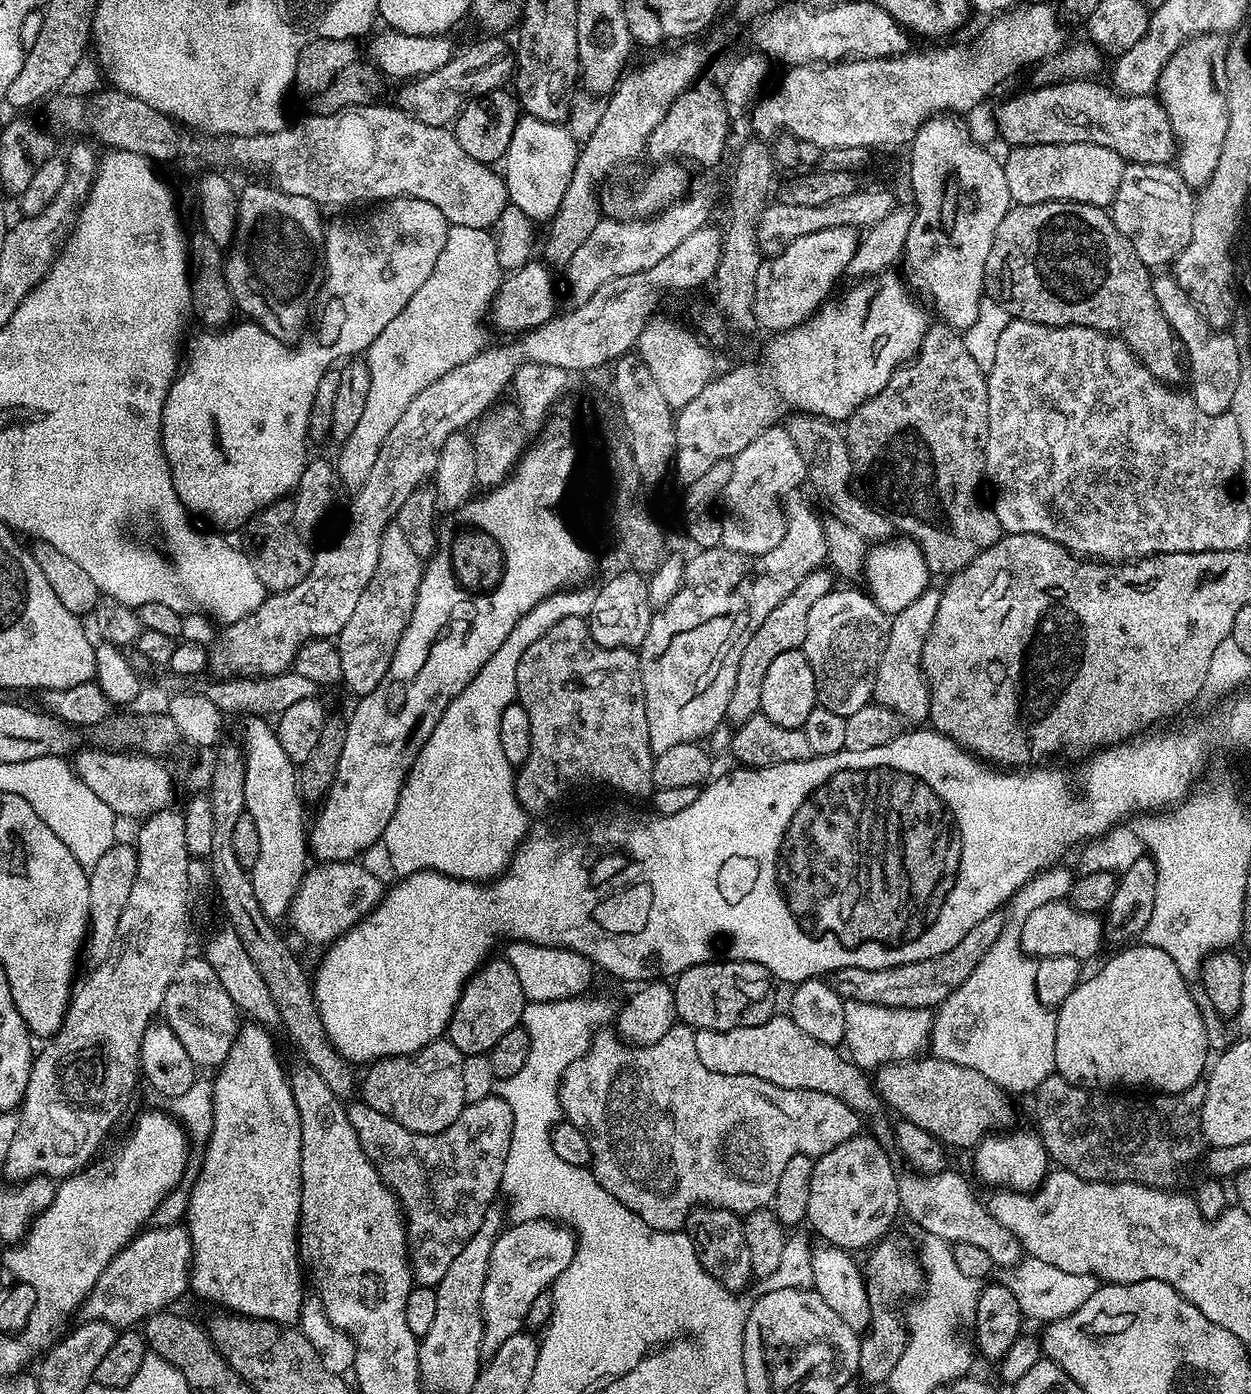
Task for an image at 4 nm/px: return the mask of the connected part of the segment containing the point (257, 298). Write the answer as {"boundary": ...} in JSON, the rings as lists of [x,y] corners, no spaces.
{"boundary":[[[271,183],[248,184],[239,189],[237,202],[236,234],[232,245],[227,249],[224,262],[224,277],[230,286],[237,309],[245,312],[253,324],[262,326],[274,338],[285,342],[301,339],[304,327],[308,324],[308,315],[312,312],[312,303],[316,300],[320,288],[326,284],[326,265],[324,262],[324,234],[326,220],[320,217],[321,205],[310,198],[298,194],[286,194]]]}

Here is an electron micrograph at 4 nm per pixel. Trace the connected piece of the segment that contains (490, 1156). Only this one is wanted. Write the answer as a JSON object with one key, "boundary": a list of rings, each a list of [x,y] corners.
{"boundary":[[[495,1094],[465,1103],[462,1114],[446,1130],[438,1134],[418,1134],[398,1126],[394,1118],[378,1114],[369,1104],[357,1102],[347,1105],[350,1126],[358,1134],[358,1142],[369,1160],[380,1171],[385,1184],[391,1188],[400,1207],[404,1209],[404,1223],[408,1229],[408,1255],[412,1262],[414,1280],[420,1286],[434,1286],[442,1282],[450,1262],[462,1254],[462,1246],[474,1238],[482,1226],[486,1210],[493,1207],[500,1191],[500,1179],[506,1166],[506,1154],[510,1150],[510,1138],[514,1130],[514,1114],[508,1103]]]}

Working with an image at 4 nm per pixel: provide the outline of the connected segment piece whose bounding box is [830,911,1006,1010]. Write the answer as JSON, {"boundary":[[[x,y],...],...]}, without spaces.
{"boundary":[[[1003,911],[991,912],[982,918],[982,922],[974,925],[974,930],[958,942],[946,954],[938,954],[934,958],[922,958],[922,962],[906,962],[902,966],[889,968],[863,968],[862,966],[846,966],[842,970],[831,973],[830,983],[843,1000],[854,999],[856,1002],[870,1003],[884,1007],[916,1007],[935,1010],[940,1007],[966,978],[974,971],[974,966],[982,962],[984,955],[998,942],[1002,934],[1006,916]]]}

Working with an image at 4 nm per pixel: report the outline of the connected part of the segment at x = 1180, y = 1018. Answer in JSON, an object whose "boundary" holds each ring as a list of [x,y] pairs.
{"boundary":[[[1143,942],[1133,943],[1131,946],[1124,946],[1119,949],[1120,952],[1117,956],[1112,956],[1108,961],[1105,962],[1104,965],[1101,966],[1100,969],[1097,970],[1096,973],[1093,974],[1092,977],[1081,979],[1080,983],[1077,984],[1076,989],[1073,990],[1070,995],[1062,1001],[1058,1006],[1058,1011],[1055,1013],[1056,1015],[1056,1024],[1057,1024],[1057,1037],[1055,1039],[1055,1055],[1054,1062],[1056,1063],[1055,1071],[1059,1076],[1063,1078],[1063,1080],[1068,1080],[1072,1084],[1079,1084],[1081,1088],[1090,1088],[1093,1090],[1132,1090],[1128,1088],[1148,1088],[1144,1090],[1151,1090],[1156,1094],[1167,1094],[1169,1092],[1181,1092],[1182,1090],[1186,1090],[1190,1086],[1194,1086],[1195,1084],[1201,1083],[1202,1077],[1205,1075],[1206,1069],[1210,1064],[1210,1056],[1208,1060],[1208,1052],[1210,1053],[1210,1045],[1208,1043],[1208,1039],[1206,1038],[1206,1026],[1204,1025],[1204,1013],[1202,1011],[1201,1005],[1196,1005],[1196,1000],[1192,997],[1192,992],[1188,989],[1189,981],[1185,978],[1185,976],[1178,970],[1178,966],[1174,966],[1174,962],[1170,959],[1164,951],[1158,950],[1154,946],[1150,946],[1149,944]]]}

